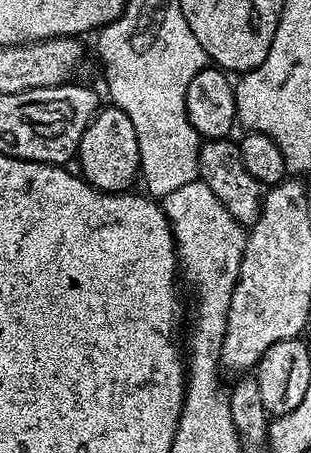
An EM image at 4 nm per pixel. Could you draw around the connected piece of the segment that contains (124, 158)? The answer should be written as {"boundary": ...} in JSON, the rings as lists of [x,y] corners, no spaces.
{"boundary":[[[114,105],[105,107],[88,123],[81,137],[77,152],[77,164],[79,163],[80,167],[78,170],[82,178],[100,191],[123,193],[140,174],[137,133],[133,129],[133,121],[129,121],[129,117],[120,107]]]}

